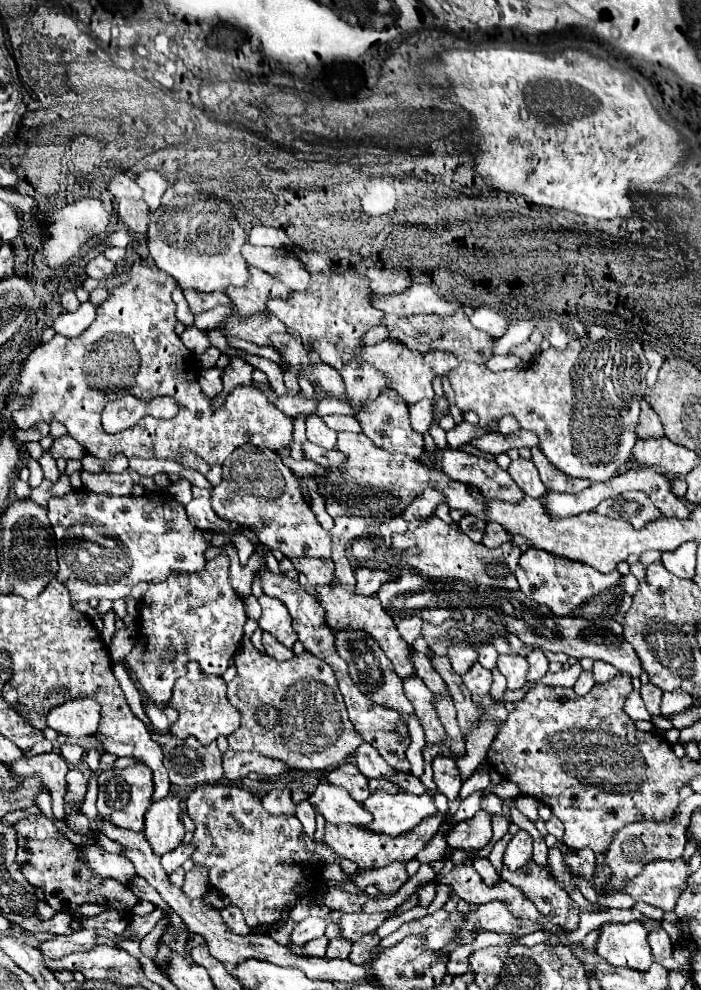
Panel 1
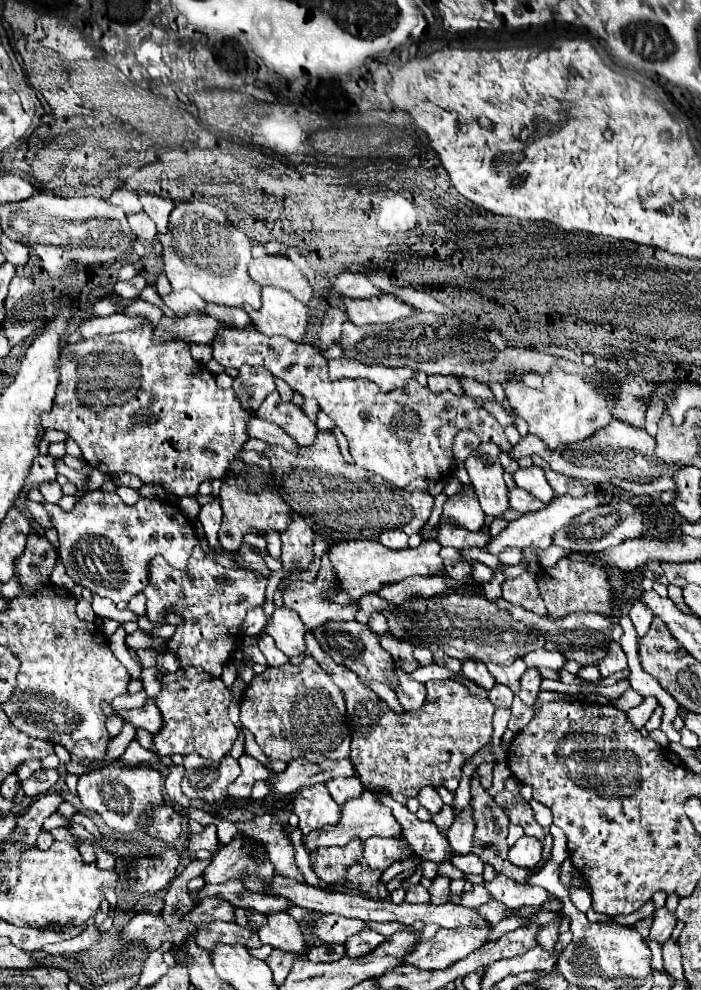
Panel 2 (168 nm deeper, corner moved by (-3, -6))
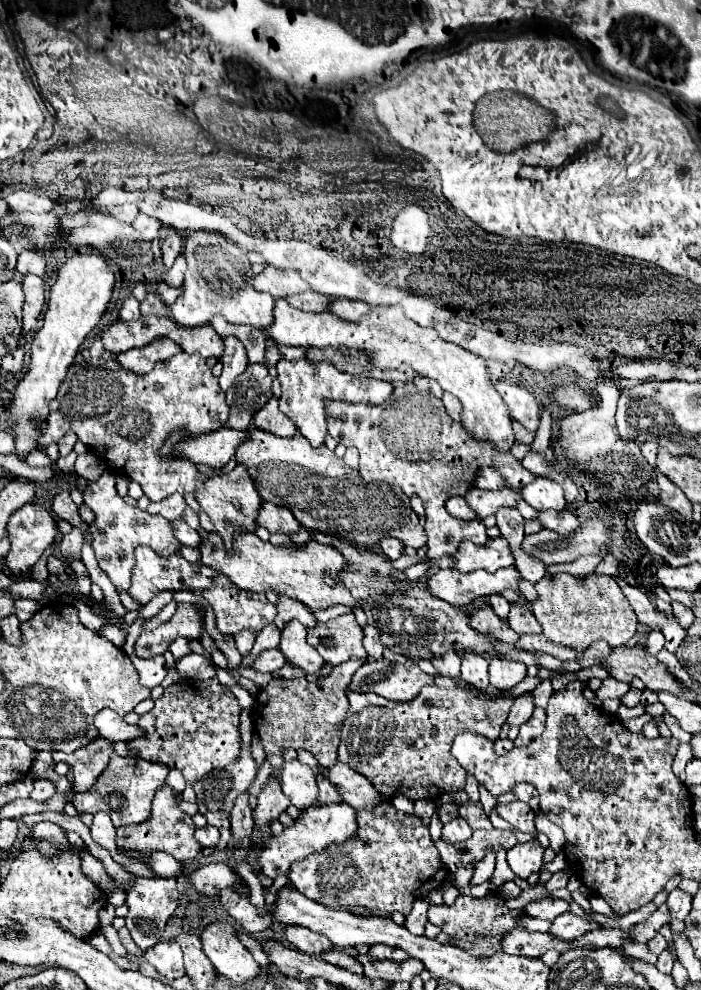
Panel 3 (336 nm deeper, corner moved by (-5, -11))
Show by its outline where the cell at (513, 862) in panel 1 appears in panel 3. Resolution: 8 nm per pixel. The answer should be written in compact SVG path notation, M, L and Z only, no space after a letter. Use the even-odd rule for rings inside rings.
M530 840L524 844L516 844L508 850L508 864L518 878L528 878L532 872L540 872L542 868L544 848L538 840Z

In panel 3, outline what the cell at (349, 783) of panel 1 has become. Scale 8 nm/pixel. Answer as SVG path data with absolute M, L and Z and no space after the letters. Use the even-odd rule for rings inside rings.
M318 780L318 804L334 804L340 802L336 788L328 780Z

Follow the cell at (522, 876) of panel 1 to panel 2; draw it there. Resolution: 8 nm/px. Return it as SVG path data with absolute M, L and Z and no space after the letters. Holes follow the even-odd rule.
M474 767L474 775L472 775L472 781L470 781L470 793L472 793L472 801L470 801L470 807L474 809L474 819L476 819L476 841L474 841L474 853L480 855L482 861L490 863L498 873L504 873L506 877L514 879L516 883L528 883L532 875L538 873L538 867L526 871L526 869L520 869L520 867L514 867L514 863L510 863L508 859L508 817L506 813L502 811L500 805L494 803L494 799L486 793L486 789L482 787L480 783L480 775L478 775L478 767Z

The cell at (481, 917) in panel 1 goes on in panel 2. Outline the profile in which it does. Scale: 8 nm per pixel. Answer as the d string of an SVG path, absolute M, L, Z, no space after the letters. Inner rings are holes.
M492 925L440 929L434 939L418 943L414 953L406 957L406 963L412 963L420 969L444 969L484 945L490 933Z

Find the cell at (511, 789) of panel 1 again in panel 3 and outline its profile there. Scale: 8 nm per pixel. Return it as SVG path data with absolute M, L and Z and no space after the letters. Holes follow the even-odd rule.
M516 784L516 786L512 788L512 792L514 792L516 800L522 800L522 802L526 802L532 810L538 810L538 792L534 790L534 786L530 786L530 784Z

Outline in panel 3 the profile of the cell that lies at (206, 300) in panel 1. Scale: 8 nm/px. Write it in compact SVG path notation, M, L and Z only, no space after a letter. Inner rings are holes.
M228 336L228 338L224 338L224 344L226 344L224 356L220 358L224 370L222 370L222 374L220 374L219 384L222 386L222 390L226 392L226 390L232 386L232 382L246 370L248 358L246 358L246 350L244 350L244 346L240 344L238 338Z

